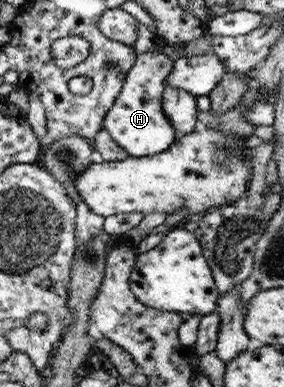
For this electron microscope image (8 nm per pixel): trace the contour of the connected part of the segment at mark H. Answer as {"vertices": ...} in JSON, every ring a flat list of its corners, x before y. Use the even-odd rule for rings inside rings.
{"vertices":[[159,48,136,55,136,61,127,73,123,90,117,96,102,121,102,129,131,157,149,157,165,152,177,140,175,126,163,110,166,78,175,63]]}

